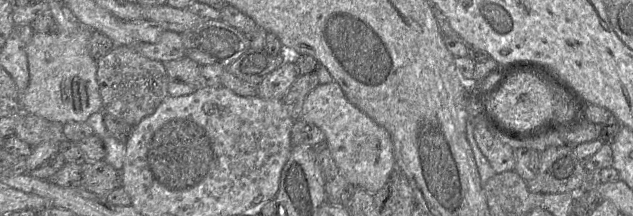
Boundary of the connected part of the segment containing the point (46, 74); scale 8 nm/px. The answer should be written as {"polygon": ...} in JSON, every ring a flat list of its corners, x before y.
{"polygon":[[85,27,73,33,34,32,26,54,29,66,29,84,19,95,24,113,30,113,50,122,85,122,91,115,102,110,102,99,96,78,97,61,88,50,92,31]]}

